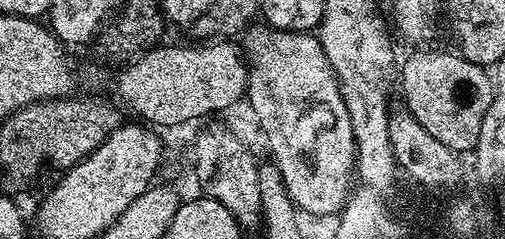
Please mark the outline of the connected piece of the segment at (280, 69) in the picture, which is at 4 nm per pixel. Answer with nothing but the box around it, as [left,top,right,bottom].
[244,29,358,216]

